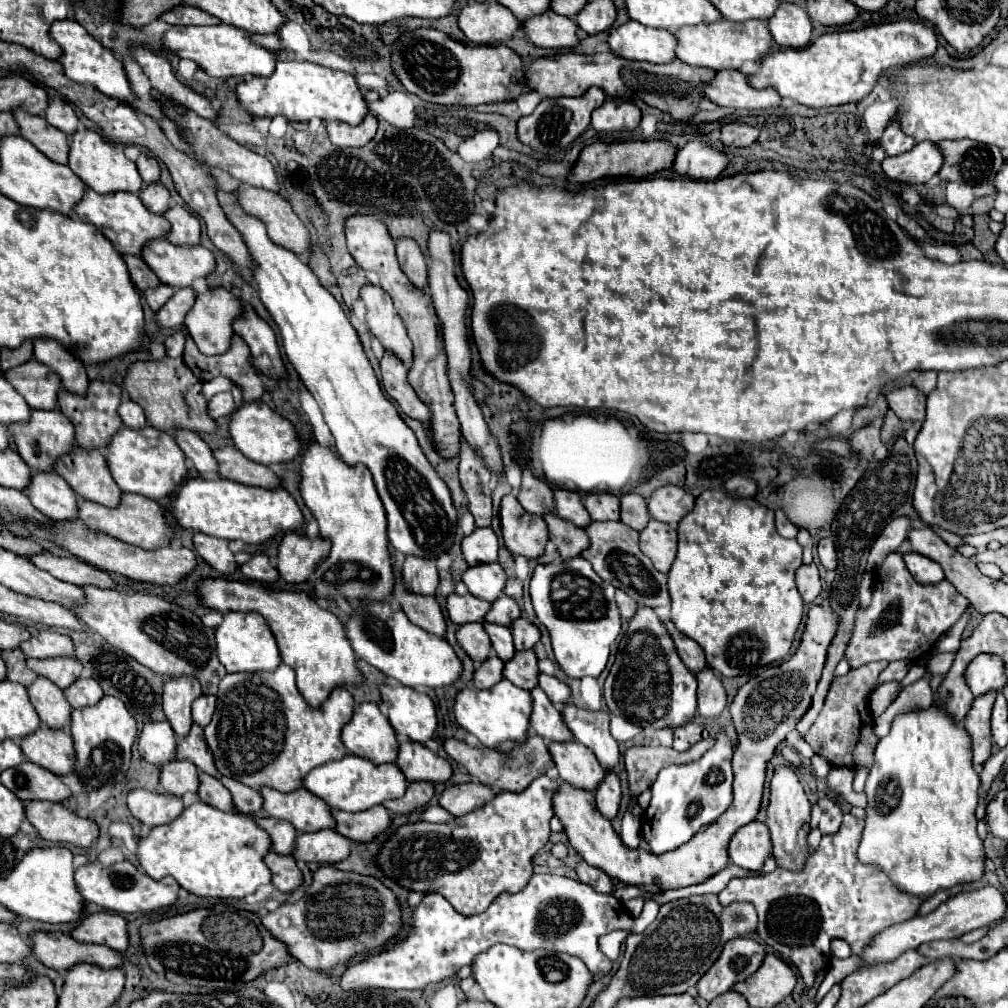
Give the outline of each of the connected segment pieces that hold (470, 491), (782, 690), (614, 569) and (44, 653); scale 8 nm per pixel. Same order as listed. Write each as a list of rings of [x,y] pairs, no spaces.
[[[463,438],[459,452],[459,480],[461,488],[469,498],[469,508],[475,516],[479,528],[491,526],[491,490],[489,490],[489,470],[479,462],[479,456],[469,448]]]
[[[811,606],[797,652],[779,666],[761,670],[755,678],[739,688],[731,704],[733,726],[737,730],[737,746],[733,752],[733,802],[723,816],[719,816],[713,824],[703,826],[703,830],[699,830],[699,834],[695,834],[695,838],[691,838],[691,842],[683,844],[681,848],[665,854],[653,854],[641,848],[629,850],[623,846],[611,822],[599,814],[593,794],[587,794],[587,790],[577,790],[571,784],[561,784],[553,794],[553,810],[565,828],[569,844],[583,856],[583,860],[625,884],[659,886],[665,890],[705,882],[709,876],[723,870],[729,864],[727,846],[731,836],[747,822],[753,822],[759,812],[765,770],[775,754],[775,748],[787,738],[791,730],[795,730],[797,722],[811,704],[811,696],[821,678],[827,648],[835,636],[837,622],[839,618],[831,608]]]
[[[591,522],[591,526],[585,532],[591,538],[591,548],[585,550],[581,556],[591,562],[593,570],[603,580],[623,590],[637,604],[649,608],[667,606],[671,602],[667,592],[667,576],[655,570],[651,560],[643,560],[643,552],[639,550],[639,534],[635,530],[631,530],[623,522]]]
[[[41,630],[33,634],[27,642],[21,642],[19,648],[25,652],[25,656],[31,658],[53,658],[53,656],[71,656],[73,642],[67,634]]]

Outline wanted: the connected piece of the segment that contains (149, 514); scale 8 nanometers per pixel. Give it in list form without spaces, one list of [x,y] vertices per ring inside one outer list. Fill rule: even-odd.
[[[123,494],[117,508],[107,508],[107,506],[101,506],[101,504],[95,504],[95,502],[79,500],[77,518],[83,520],[89,528],[107,532],[109,536],[113,536],[117,540],[123,540],[127,544],[141,546],[141,548],[147,548],[147,550],[153,550],[159,544],[167,544],[171,534],[173,534],[171,526],[167,524],[163,508],[155,500],[139,496],[139,494]]]

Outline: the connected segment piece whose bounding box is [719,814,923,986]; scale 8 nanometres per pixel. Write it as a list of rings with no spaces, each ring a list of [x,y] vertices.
[[[845,814],[841,828],[835,834],[827,834],[821,838],[819,848],[809,856],[805,870],[801,872],[787,872],[783,868],[773,870],[771,874],[765,876],[755,876],[755,878],[733,878],[727,888],[719,894],[719,902],[723,906],[729,906],[735,900],[745,900],[751,902],[757,908],[759,914],[759,928],[757,934],[765,944],[769,944],[781,958],[785,958],[789,964],[797,966],[801,978],[805,980],[807,986],[815,980],[815,972],[821,968],[827,968],[831,954],[829,954],[829,942],[833,938],[845,940],[853,954],[861,952],[867,940],[877,934],[879,930],[885,930],[887,926],[893,926],[897,920],[905,920],[917,914],[917,906],[923,904],[921,898],[915,898],[913,894],[903,894],[893,882],[879,870],[879,866],[867,866],[861,864],[857,858],[857,846],[861,840],[863,832],[863,820]]]

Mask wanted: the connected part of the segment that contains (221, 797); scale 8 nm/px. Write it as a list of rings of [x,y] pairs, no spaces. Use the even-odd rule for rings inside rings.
[[[199,774],[199,790],[197,790],[197,796],[201,802],[205,804],[211,804],[219,810],[227,810],[227,812],[233,812],[233,804],[231,804],[231,794],[229,790],[215,778],[215,776],[209,776],[209,774]]]

